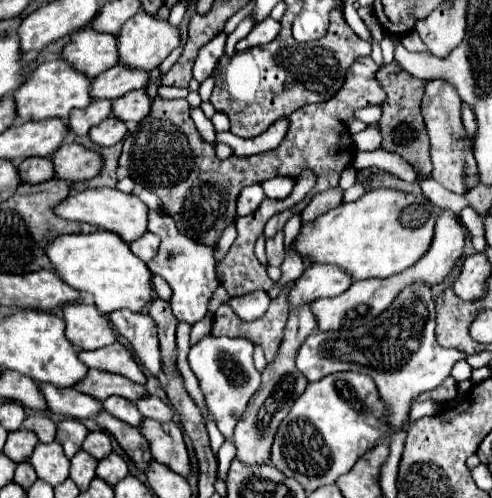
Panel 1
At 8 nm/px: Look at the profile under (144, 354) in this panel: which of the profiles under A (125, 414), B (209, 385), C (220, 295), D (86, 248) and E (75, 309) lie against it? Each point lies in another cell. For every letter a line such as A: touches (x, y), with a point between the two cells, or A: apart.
A: apart
B: apart
C: apart
D: touches (126, 309)
E: touches (110, 324)

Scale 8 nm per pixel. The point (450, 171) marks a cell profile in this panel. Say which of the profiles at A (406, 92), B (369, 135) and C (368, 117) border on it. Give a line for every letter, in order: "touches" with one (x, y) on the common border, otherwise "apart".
A: touches (420, 110)
B: apart
C: apart

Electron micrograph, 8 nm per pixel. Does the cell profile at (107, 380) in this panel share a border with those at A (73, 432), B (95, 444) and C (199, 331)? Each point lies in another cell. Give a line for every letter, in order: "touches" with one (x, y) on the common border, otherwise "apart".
A: apart
B: apart
C: apart

